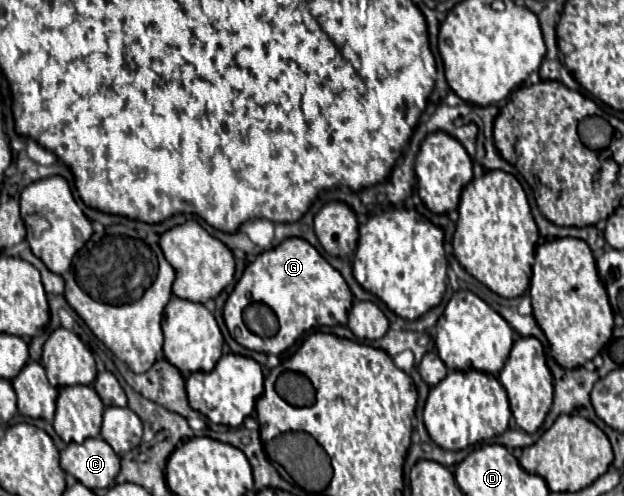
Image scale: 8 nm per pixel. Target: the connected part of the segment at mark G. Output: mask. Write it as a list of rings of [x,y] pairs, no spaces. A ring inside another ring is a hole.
[[[290,237],[284,239],[278,247],[260,253],[254,263],[250,263],[242,275],[242,279],[236,283],[232,295],[228,297],[226,305],[224,305],[224,321],[226,327],[230,331],[230,335],[246,349],[250,351],[260,351],[260,353],[274,353],[280,355],[282,351],[286,351],[302,333],[314,329],[314,327],[334,327],[334,325],[346,325],[346,317],[348,317],[348,309],[352,305],[352,291],[346,285],[346,281],[342,279],[342,275],[306,241],[306,239],[298,239],[298,237]],[[248,301],[258,301],[258,303],[266,303],[278,317],[278,333],[276,337],[258,337],[254,335],[242,321],[242,311],[248,305]]]

